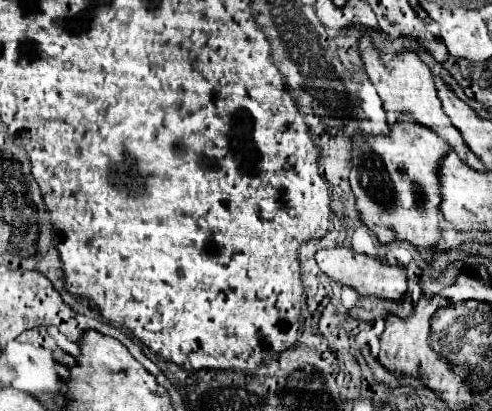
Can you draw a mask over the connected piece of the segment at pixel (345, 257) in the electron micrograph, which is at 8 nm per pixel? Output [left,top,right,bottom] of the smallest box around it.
[316,246,406,300]

